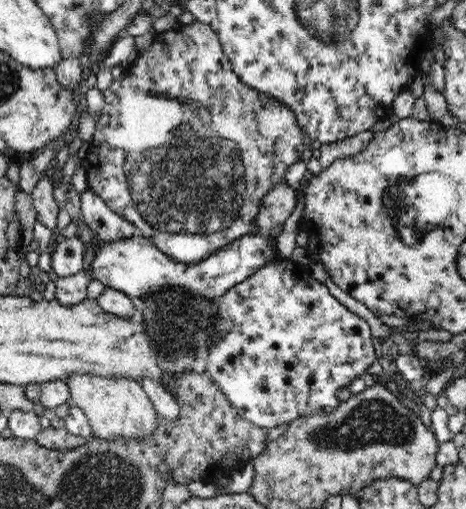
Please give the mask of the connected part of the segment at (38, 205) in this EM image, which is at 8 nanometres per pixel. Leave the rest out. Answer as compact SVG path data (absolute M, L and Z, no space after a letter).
M42 176L31 193L31 200L37 213L37 219L48 229L57 226L59 208L54 199L55 185L50 178Z

